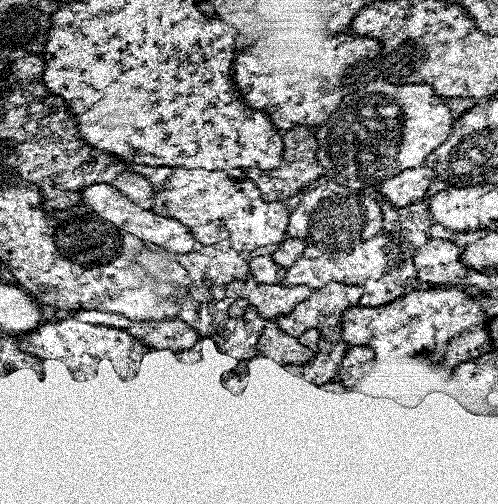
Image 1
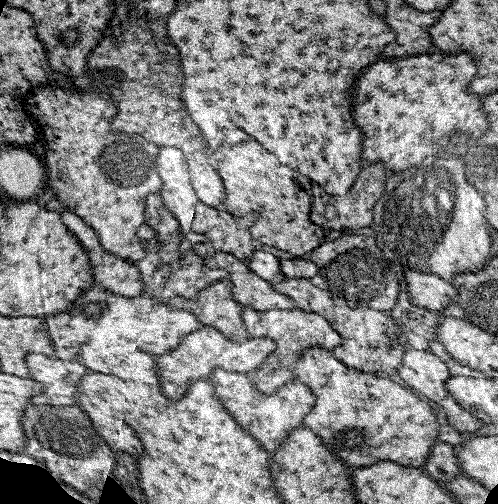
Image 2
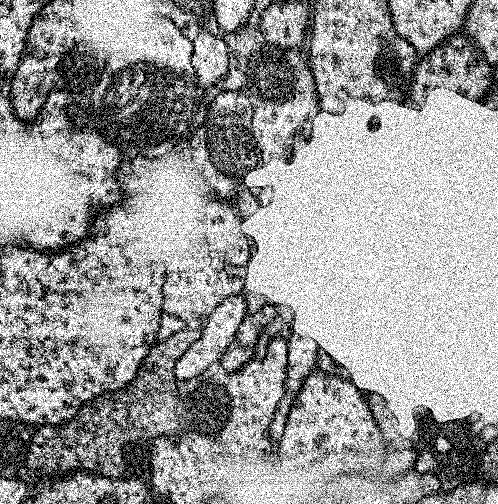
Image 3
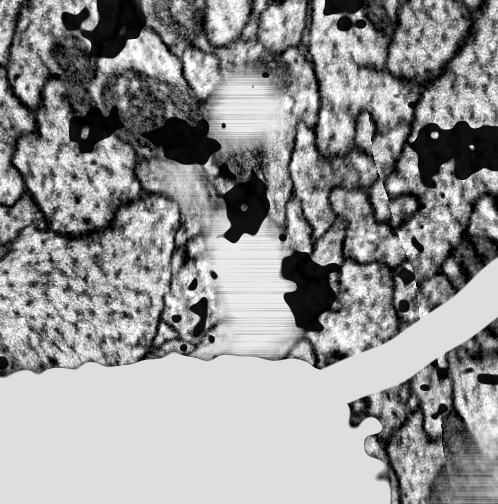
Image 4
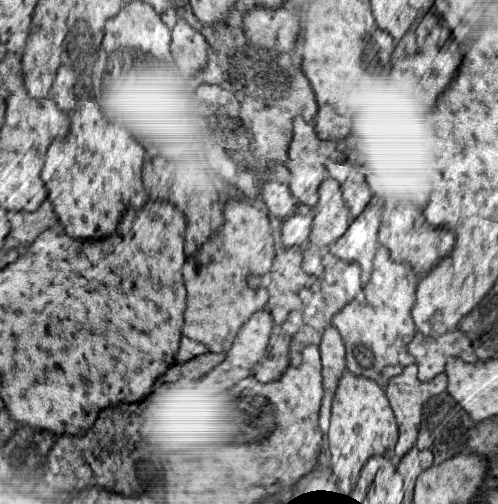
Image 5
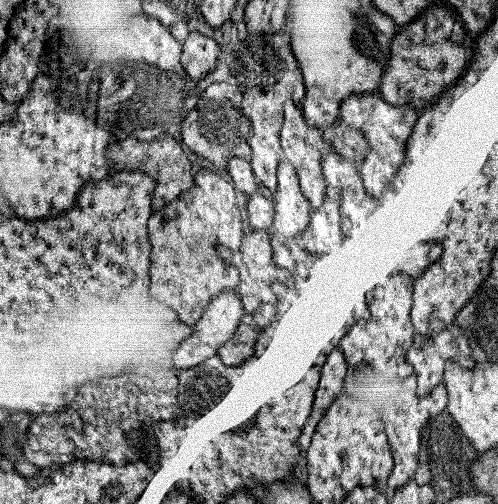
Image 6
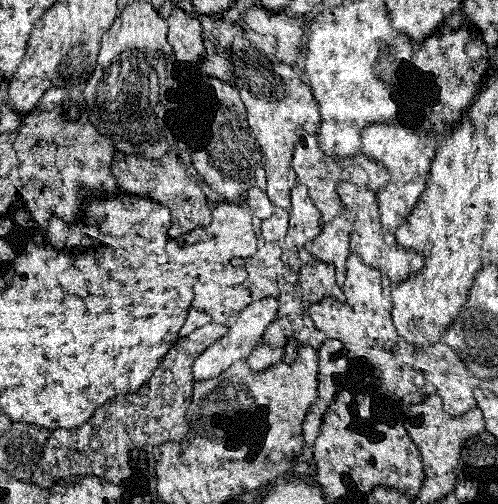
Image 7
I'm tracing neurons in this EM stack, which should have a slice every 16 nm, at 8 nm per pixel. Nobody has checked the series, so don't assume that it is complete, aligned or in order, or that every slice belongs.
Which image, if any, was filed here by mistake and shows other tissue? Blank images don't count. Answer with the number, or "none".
none

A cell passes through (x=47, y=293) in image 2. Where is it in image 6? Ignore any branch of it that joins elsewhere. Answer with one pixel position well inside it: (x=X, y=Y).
(x=350, y=446)

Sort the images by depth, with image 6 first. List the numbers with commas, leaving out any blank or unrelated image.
6, 5, 3, 7, 4, 1, 2

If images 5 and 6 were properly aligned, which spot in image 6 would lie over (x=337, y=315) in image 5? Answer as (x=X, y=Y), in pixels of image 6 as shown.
(x=345, y=338)

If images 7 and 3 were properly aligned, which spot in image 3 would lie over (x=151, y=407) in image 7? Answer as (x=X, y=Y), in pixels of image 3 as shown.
(x=141, y=404)

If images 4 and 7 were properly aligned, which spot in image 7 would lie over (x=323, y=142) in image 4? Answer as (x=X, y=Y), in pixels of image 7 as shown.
(x=328, y=146)

